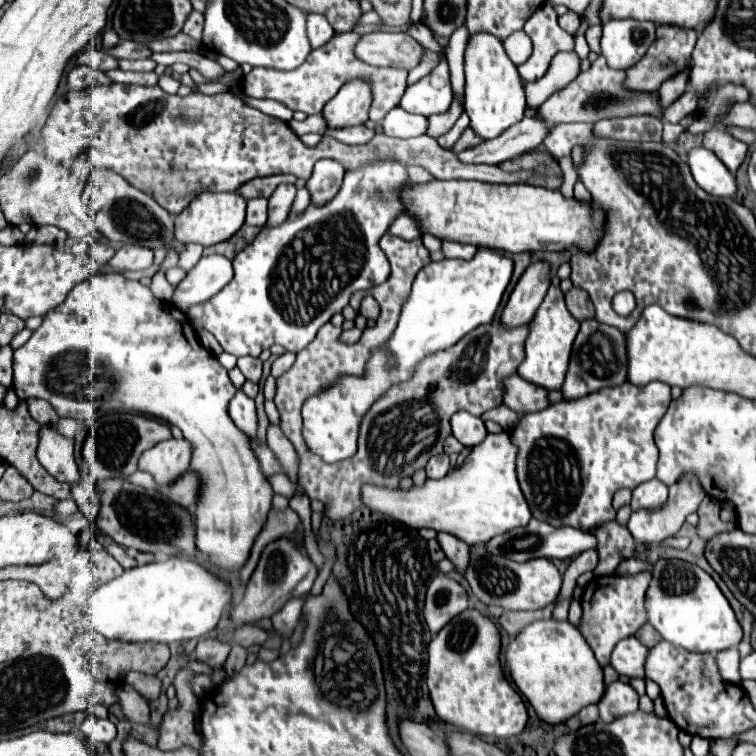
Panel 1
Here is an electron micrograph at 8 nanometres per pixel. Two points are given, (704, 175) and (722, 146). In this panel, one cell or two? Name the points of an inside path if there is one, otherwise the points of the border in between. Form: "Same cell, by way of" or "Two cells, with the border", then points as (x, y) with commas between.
Two cells, with the border (700, 143), (711, 152), (714, 152), (715, 156), (729, 169), (729, 172), (736, 175)

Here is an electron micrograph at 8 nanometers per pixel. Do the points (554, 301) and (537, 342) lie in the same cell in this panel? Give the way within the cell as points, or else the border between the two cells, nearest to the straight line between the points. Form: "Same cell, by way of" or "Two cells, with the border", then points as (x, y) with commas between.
Same cell, by way of (554, 332)

